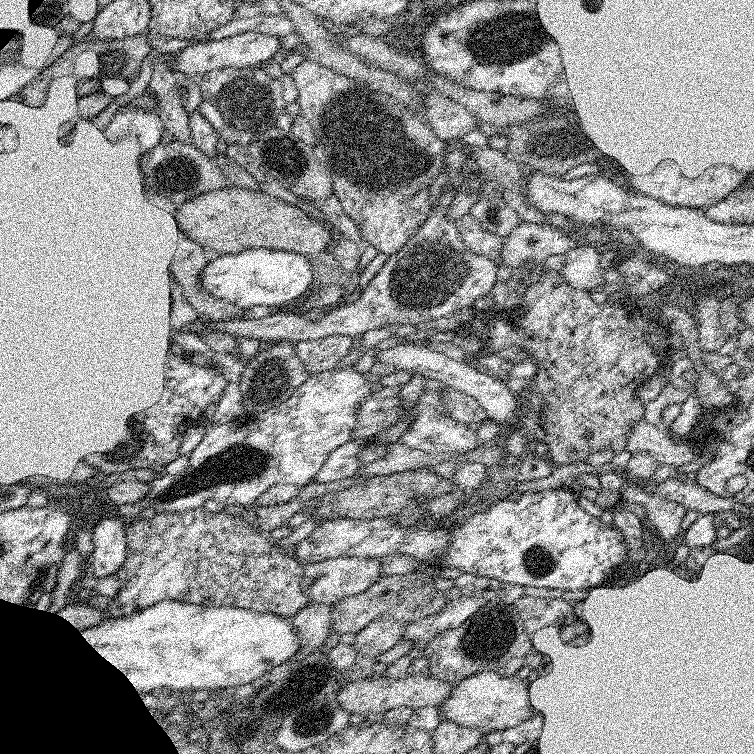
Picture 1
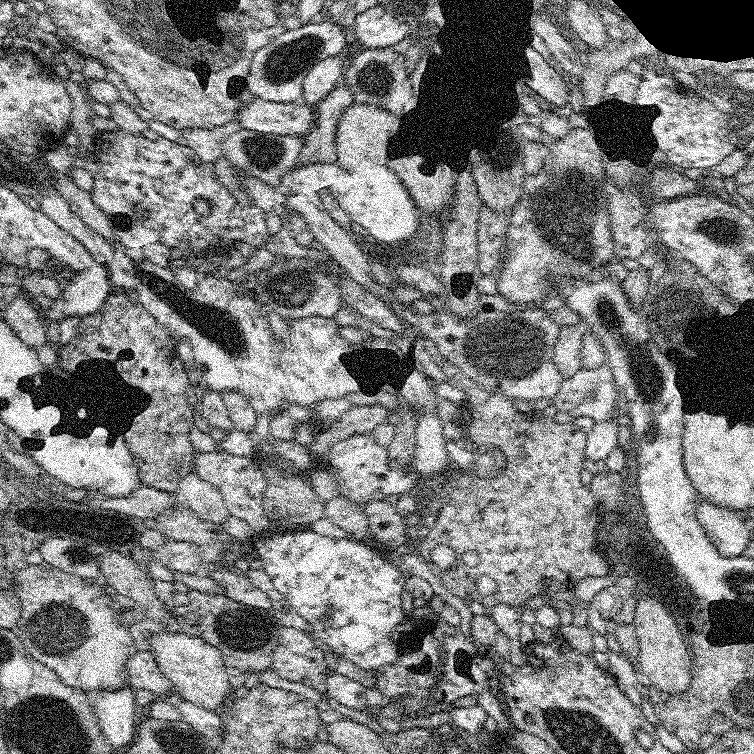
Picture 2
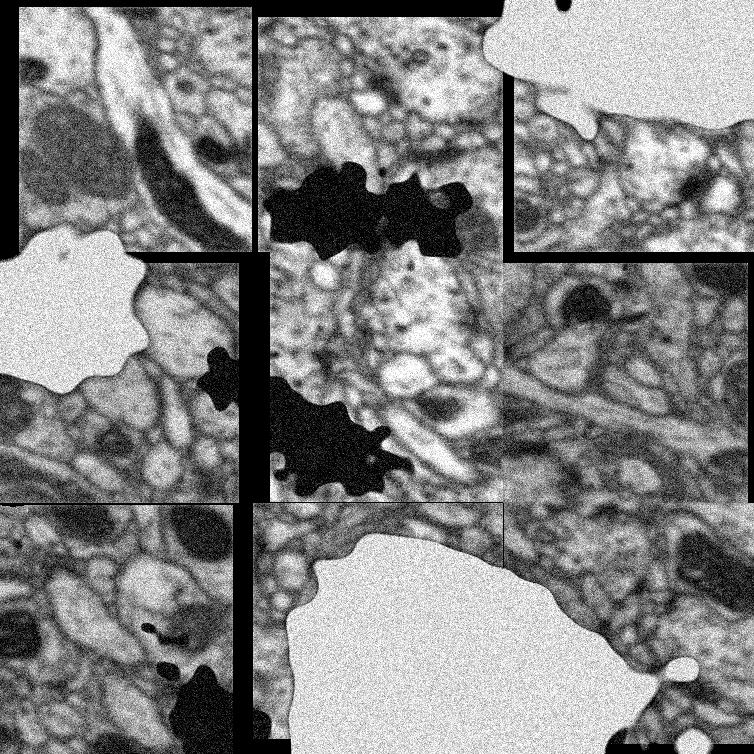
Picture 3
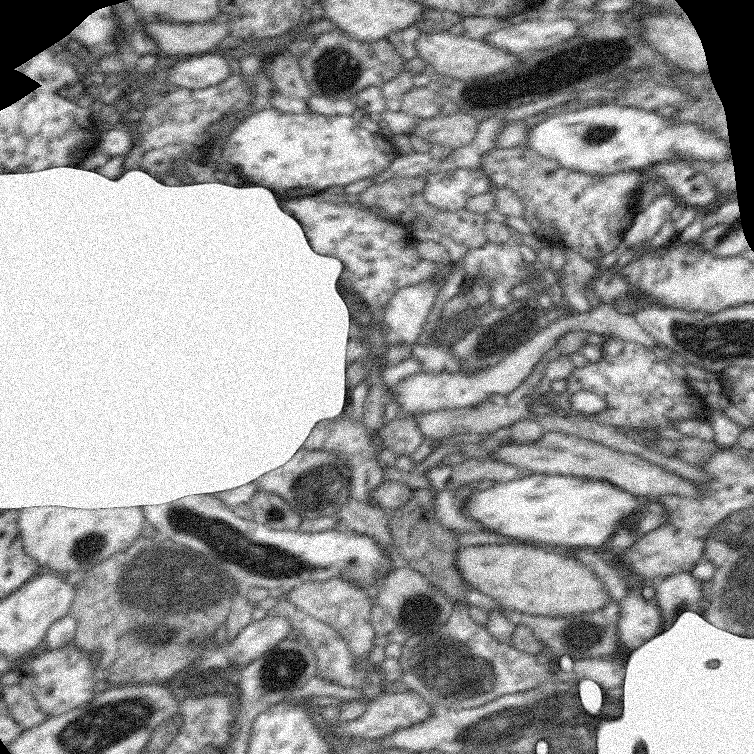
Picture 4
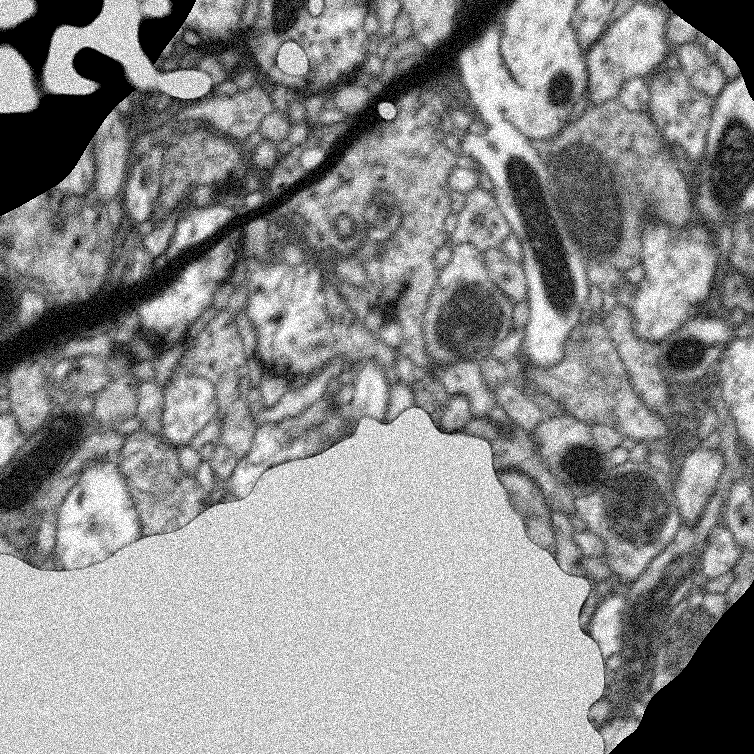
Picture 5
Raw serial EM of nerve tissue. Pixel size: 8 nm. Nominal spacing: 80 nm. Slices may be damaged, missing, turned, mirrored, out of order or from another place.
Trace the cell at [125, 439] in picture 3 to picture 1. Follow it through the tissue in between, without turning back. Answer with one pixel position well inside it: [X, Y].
[175, 172]

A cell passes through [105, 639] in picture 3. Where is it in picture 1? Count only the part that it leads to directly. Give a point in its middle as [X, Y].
[491, 702]

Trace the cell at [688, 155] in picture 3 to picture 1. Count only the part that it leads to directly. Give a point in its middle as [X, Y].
[195, 555]

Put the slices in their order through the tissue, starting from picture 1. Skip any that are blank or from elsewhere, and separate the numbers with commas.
1, 2, 5, 4, 3

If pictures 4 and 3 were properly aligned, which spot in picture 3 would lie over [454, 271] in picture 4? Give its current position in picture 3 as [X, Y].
[481, 373]

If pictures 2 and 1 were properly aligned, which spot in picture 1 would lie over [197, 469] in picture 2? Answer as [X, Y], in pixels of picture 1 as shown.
[305, 566]

